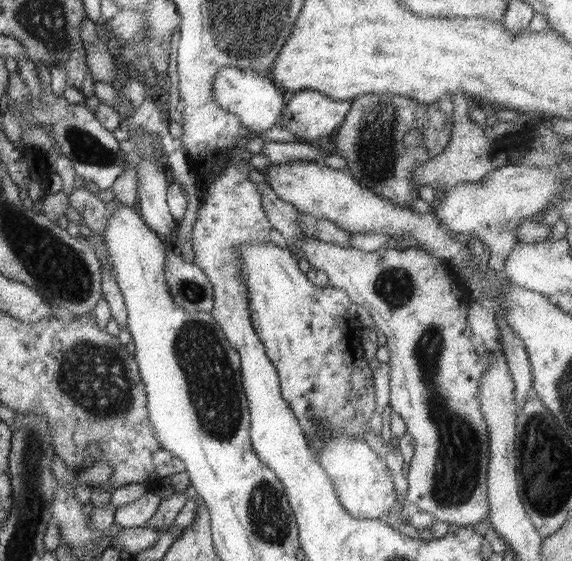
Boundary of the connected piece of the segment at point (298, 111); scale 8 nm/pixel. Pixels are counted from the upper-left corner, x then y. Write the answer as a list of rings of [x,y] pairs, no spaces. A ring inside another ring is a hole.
[[[315,90],[298,91],[289,95],[287,104],[282,110],[280,126],[292,132],[299,141],[316,140],[316,138],[326,137],[326,134],[334,134],[337,128],[342,125],[350,108],[350,101],[332,100]]]

